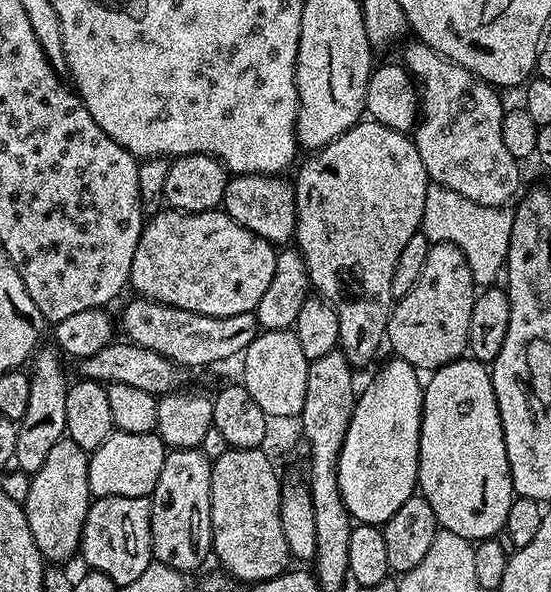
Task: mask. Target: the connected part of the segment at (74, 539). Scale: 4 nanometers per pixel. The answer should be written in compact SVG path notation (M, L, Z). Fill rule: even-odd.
M62 438L50 449L42 469L27 480L28 492L22 498L30 533L34 533L34 545L49 564L64 563L80 549L82 525L86 521L88 507L94 498L88 484L88 456L70 438Z

